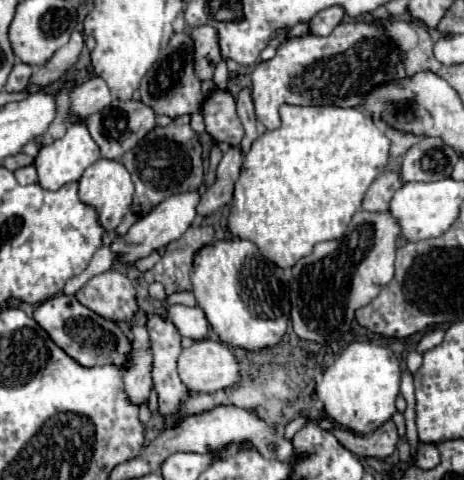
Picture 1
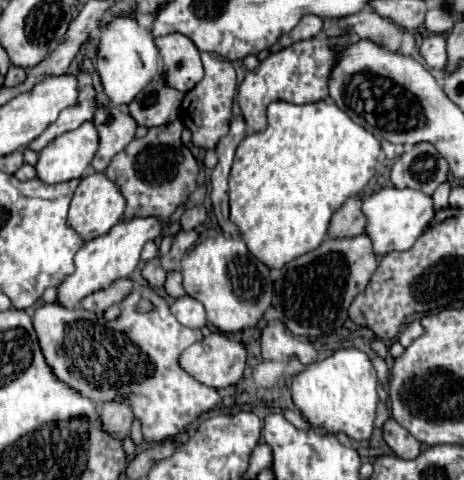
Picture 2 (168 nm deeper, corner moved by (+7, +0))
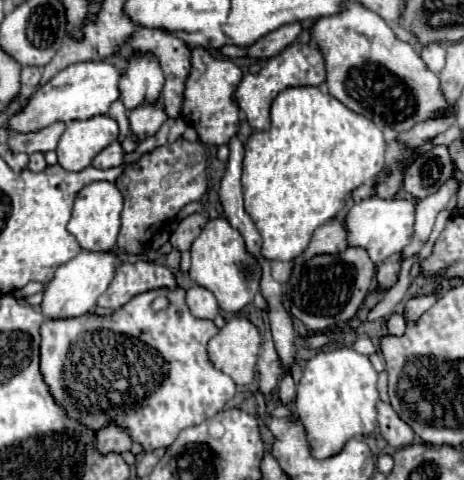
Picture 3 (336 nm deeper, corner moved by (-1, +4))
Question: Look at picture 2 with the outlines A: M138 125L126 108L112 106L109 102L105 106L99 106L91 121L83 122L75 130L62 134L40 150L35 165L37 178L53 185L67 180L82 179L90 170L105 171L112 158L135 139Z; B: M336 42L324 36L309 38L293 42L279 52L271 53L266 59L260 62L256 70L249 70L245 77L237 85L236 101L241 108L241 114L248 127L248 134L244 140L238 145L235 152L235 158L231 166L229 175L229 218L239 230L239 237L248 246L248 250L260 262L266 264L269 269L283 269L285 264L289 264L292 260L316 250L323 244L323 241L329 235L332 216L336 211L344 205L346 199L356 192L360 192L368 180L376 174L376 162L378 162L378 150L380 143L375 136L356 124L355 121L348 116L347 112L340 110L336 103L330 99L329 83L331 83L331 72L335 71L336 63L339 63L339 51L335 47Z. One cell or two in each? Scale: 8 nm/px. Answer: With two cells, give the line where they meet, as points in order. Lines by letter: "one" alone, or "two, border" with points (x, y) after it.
A: two, border (91, 121), (98, 139), (98, 147), (90, 163), (91, 169)
B: two, border (329, 98), (300, 104), (273, 101), (266, 109), (266, 126), (261, 131), (250, 132)

